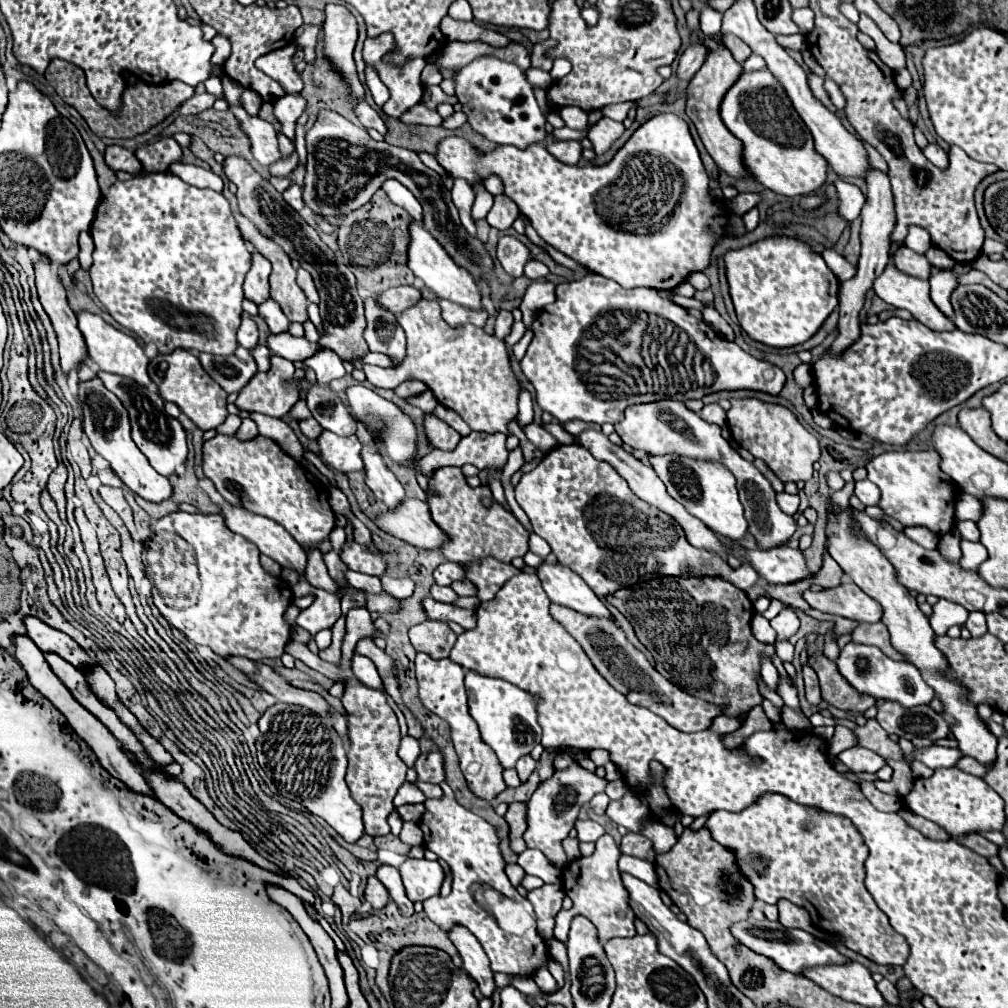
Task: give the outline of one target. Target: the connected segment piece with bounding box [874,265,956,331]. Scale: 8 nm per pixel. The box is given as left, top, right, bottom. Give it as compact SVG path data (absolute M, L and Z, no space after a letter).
M888 265L884 273L874 281L874 291L888 305L910 311L914 319L918 319L932 331L954 331L956 329L954 321L946 317L932 303L928 281L908 277L902 271L898 271L894 265Z

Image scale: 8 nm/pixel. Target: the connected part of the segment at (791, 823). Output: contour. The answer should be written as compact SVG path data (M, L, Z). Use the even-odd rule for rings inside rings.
M768 793L760 795L760 799L744 811L714 811L706 821L706 827L718 843L736 853L742 873L754 885L756 899L772 905L778 899L788 899L804 907L816 927L844 935L844 945L848 949L872 959L874 963L902 965L908 959L910 951L906 939L892 929L888 917L864 887L864 859L868 857L868 847L864 847L864 837L856 827L852 827L850 819L844 819L844 815L816 811L816 807L800 807L800 803L792 803L786 795Z

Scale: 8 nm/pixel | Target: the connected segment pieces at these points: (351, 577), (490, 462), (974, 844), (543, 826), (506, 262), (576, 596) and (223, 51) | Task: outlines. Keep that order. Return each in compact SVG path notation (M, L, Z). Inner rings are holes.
M348 570L346 579L351 587L363 590L367 593L380 594L382 585L374 585L374 576Z
M472 431L470 435L462 437L462 441L458 443L458 447L454 451L434 449L432 453L420 457L416 461L416 469L422 471L426 477L430 477L432 471L436 471L438 467L444 467L444 465L462 467L466 463L472 463L478 469L502 467L508 459L508 449L504 443L506 443L504 433Z
M968 835L968 839L964 837L964 845L970 847L972 851L984 855L984 857L996 857L998 855L998 845L994 845L992 841L988 841L986 837L982 835Z
M572 761L566 769L554 771L554 775L538 785L534 795L528 801L528 829L524 833L524 839L528 847L540 849L556 867L562 867L568 863L566 853L562 849L562 839L568 837L570 829L574 827L578 819L578 811L582 805L590 803L590 799L596 793L602 793L606 789L608 781L605 778L596 777L594 773L586 771L582 765Z
M504 235L498 241L498 261L512 277L522 277L524 265L532 259L528 247L512 235Z
M542 563L538 567L538 577L552 603L570 607L588 617L612 619L612 623L616 623L614 615L606 609L602 599L598 599L598 595L584 583L580 575L576 575L574 571L568 571L568 567L560 563L556 565Z
M216 35L212 39L212 45L216 49L214 55L212 55L212 63L214 65L224 65L226 59L228 59L228 55L230 55L230 41L226 37L222 37L222 35Z

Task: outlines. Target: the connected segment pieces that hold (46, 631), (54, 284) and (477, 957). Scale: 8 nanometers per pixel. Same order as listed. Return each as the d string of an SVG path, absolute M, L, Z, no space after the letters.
M34 615L24 617L24 627L28 631L28 637L38 645L40 651L52 651L58 653L60 657L64 657L68 663L72 663L74 667L82 669L84 665L92 665L94 661L84 653L82 647L76 645L74 639L70 639L68 635L64 635L62 631L56 631L52 627L48 627L44 621L36 619Z
M42 259L42 261L36 261L34 263L34 269L36 269L36 289L38 289L38 297L40 297L40 303L44 307L44 311L48 313L50 321L52 321L52 327L58 335L58 343L60 343L60 367L66 375L70 375L72 371L78 371L78 367L86 361L88 357L88 349L84 347L84 337L82 337L82 331L78 329L78 319L74 315L74 311L70 309L68 301L66 301L66 291L60 283L60 279L56 275L50 273L50 261L48 259Z
M452 927L452 931L448 931L454 947L458 949L462 963L464 963L464 971L468 971L476 981L480 991L490 997L492 991L496 989L494 979L492 979L492 969L490 969L490 961L482 949L482 945L474 939L474 935L466 929L466 927Z

